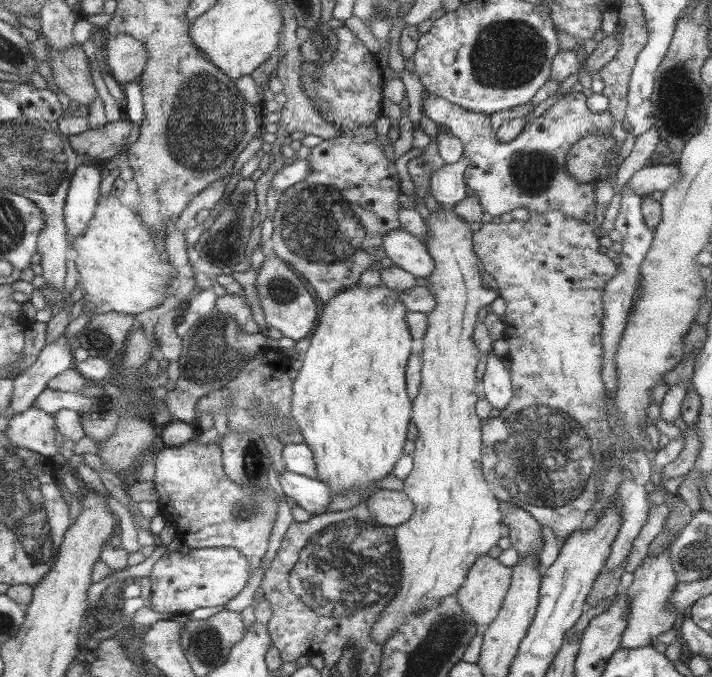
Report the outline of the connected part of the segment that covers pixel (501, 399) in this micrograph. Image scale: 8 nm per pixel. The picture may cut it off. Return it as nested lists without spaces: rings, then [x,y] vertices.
[[[494,352],[486,355],[485,369],[480,380],[481,393],[492,407],[501,411],[507,406],[512,395],[509,370],[504,368],[501,362],[503,358]]]

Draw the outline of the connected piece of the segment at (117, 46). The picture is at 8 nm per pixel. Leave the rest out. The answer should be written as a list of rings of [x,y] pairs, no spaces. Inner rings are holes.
[[[130,35],[105,37],[103,43],[104,62],[114,81],[123,86],[133,82],[143,72],[146,61],[146,48]]]

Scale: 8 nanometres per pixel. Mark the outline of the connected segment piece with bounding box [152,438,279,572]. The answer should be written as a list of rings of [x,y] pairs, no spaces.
[[[194,438],[179,447],[165,447],[155,455],[152,482],[158,495],[159,516],[176,527],[185,546],[235,548],[246,555],[250,572],[259,566],[275,520],[278,497],[271,489],[247,491],[227,481],[222,470],[222,451],[215,442],[199,445]]]

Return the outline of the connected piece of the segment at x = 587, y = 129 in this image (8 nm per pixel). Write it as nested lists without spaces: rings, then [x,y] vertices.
[[[428,93],[421,109],[427,119],[462,142],[462,156],[469,158],[469,166],[463,173],[464,183],[473,190],[487,214],[500,216],[521,207],[537,213],[557,209],[563,215],[591,224],[597,214],[596,181],[575,182],[575,178],[567,174],[567,150],[587,135],[611,132],[613,118],[607,111],[593,114],[585,101],[583,93],[566,93],[541,116],[526,121],[521,132],[509,142],[495,138],[496,131],[490,128],[489,116],[464,110],[439,95]]]

